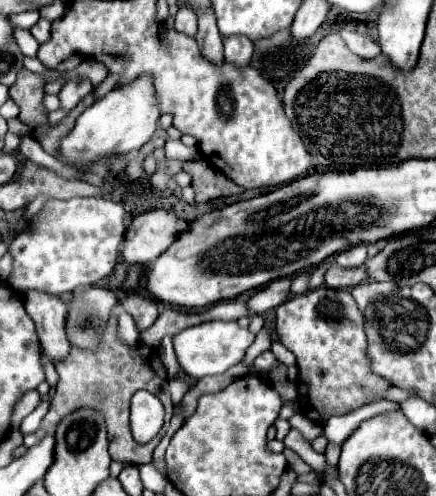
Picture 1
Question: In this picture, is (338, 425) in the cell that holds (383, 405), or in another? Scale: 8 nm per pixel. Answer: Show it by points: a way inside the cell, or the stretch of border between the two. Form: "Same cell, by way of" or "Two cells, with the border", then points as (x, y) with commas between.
Same cell, by way of (361, 414)

